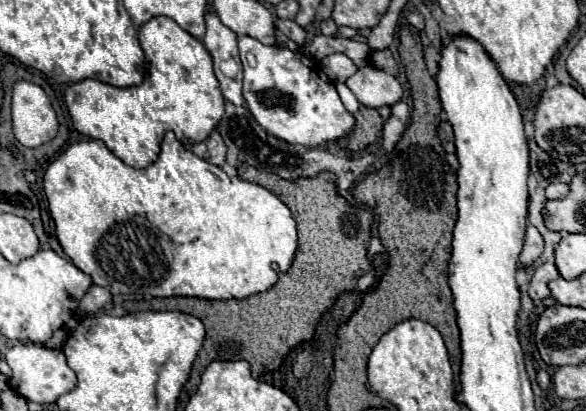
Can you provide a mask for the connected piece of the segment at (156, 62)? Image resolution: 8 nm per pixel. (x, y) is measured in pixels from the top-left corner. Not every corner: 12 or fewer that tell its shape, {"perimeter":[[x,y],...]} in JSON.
{"perimeter":[[174,19],[138,39],[140,85],[84,79],[64,101],[76,131],[126,165],[188,149],[224,115],[210,51]]}

